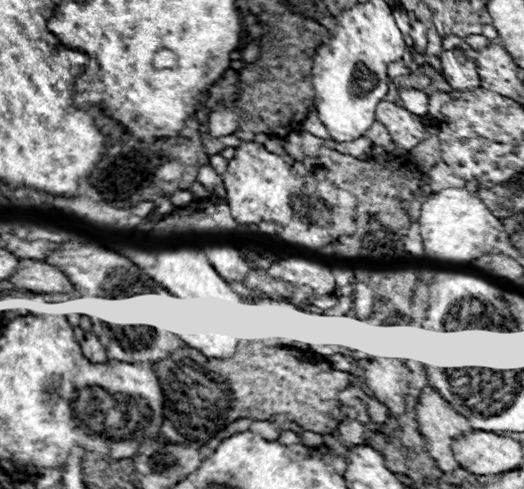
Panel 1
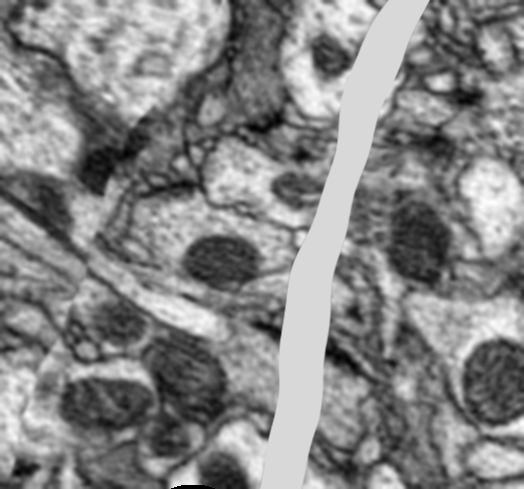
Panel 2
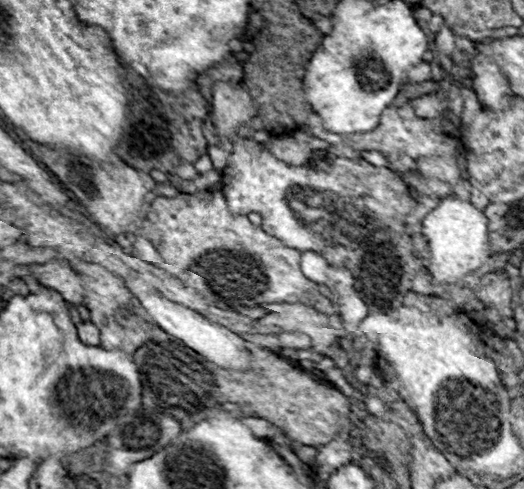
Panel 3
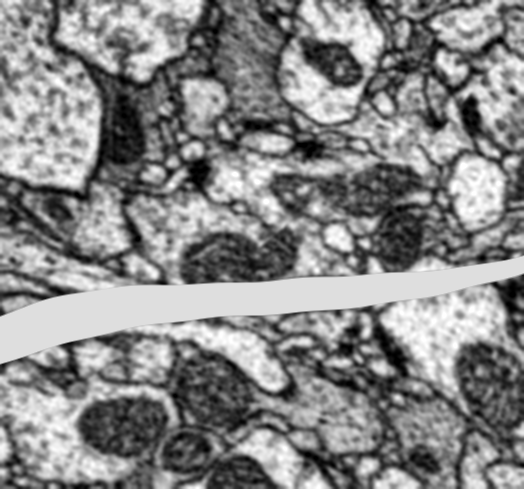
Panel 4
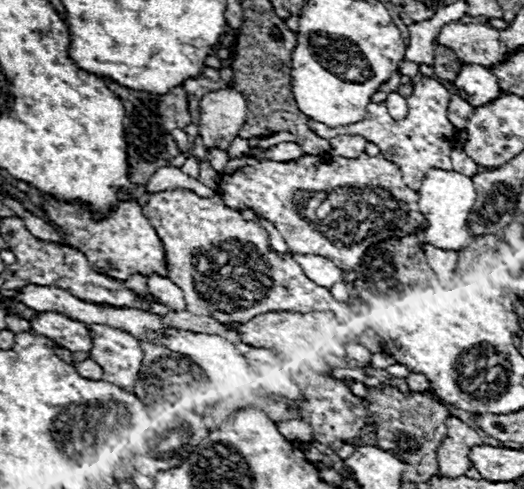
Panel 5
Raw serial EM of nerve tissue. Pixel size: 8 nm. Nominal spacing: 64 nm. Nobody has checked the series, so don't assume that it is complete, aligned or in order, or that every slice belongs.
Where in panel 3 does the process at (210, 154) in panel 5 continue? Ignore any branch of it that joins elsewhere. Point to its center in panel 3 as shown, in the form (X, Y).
(219, 158)

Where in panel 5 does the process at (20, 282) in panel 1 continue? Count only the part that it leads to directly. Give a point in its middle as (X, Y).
(72, 335)

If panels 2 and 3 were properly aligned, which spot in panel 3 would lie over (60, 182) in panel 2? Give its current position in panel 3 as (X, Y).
(90, 151)

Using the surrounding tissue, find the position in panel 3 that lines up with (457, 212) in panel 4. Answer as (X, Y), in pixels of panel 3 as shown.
(435, 251)

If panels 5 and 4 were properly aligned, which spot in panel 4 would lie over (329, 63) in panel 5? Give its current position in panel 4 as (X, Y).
(320, 64)

